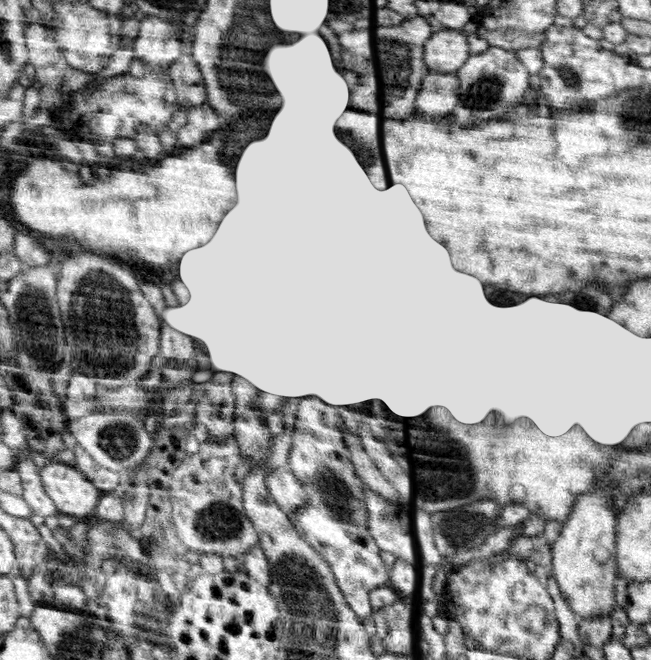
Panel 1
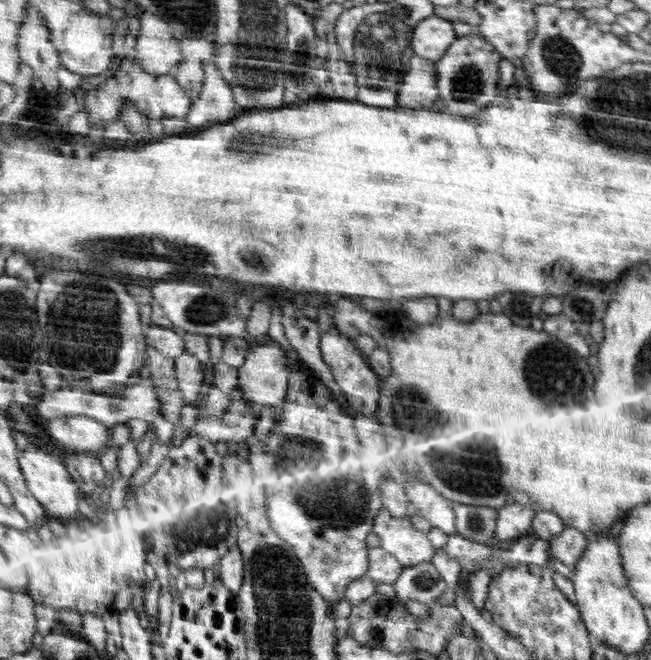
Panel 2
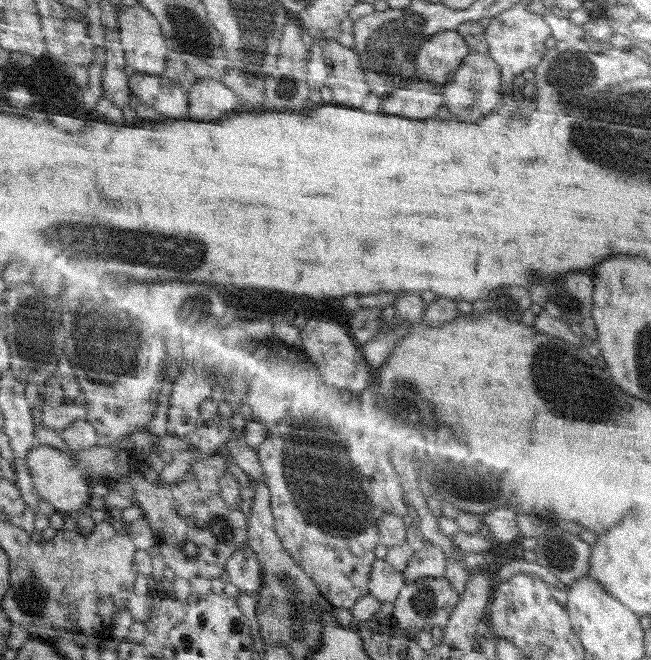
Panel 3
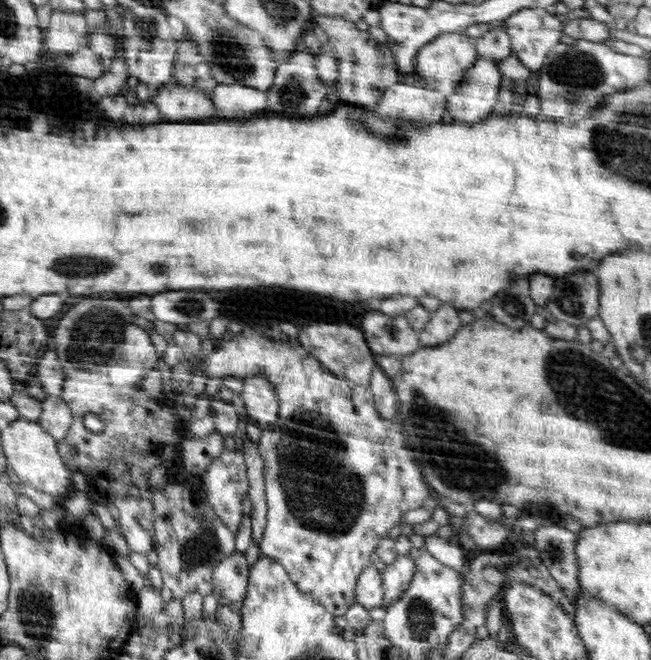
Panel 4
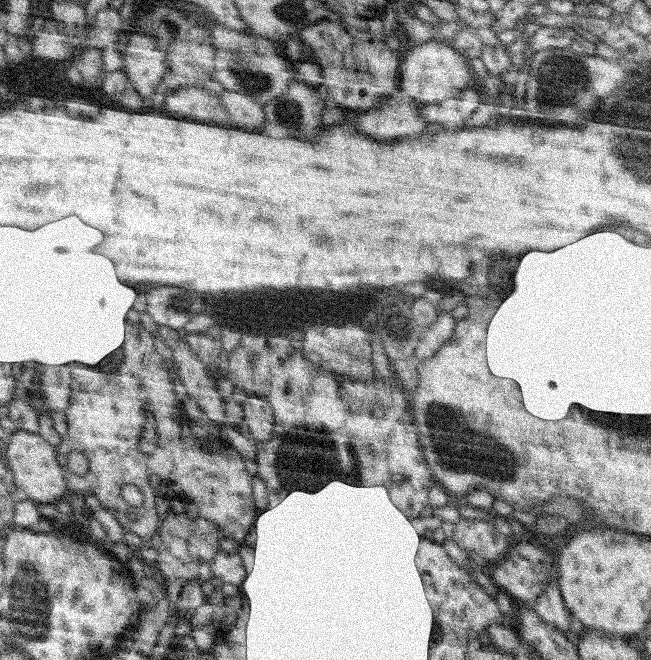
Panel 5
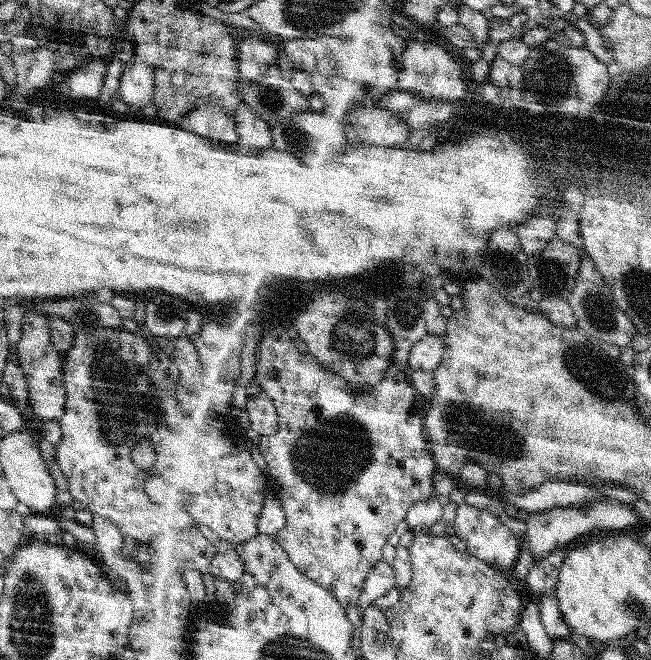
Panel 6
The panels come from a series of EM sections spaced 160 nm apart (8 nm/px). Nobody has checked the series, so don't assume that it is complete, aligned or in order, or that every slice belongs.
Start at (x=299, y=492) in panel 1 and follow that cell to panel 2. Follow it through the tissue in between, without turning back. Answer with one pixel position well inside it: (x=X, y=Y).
(x=237, y=472)

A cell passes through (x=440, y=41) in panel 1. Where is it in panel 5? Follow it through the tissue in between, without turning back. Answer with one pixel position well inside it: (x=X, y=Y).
(x=433, y=73)

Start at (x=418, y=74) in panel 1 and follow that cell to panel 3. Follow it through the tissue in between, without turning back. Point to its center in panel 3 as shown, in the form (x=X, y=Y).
(x=388, y=41)

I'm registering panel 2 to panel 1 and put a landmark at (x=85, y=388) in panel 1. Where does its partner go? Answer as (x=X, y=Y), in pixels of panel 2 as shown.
(x=60, y=378)

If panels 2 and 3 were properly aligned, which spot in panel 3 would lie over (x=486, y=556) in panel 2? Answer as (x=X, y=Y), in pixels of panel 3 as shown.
(x=479, y=564)

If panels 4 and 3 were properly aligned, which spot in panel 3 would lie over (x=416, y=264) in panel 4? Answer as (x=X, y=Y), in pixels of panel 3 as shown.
(x=410, y=255)

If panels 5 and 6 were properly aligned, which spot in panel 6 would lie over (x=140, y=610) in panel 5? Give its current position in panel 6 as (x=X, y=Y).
(x=139, y=619)

